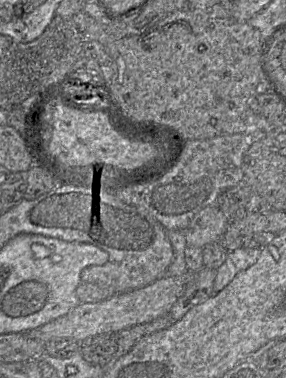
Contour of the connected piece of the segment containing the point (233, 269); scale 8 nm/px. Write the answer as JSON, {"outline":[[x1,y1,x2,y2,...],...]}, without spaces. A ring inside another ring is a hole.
{"outline":[[238,248,228,251,224,263,216,270,213,294,224,289,239,272,253,265,260,254,261,249,258,248]]}

